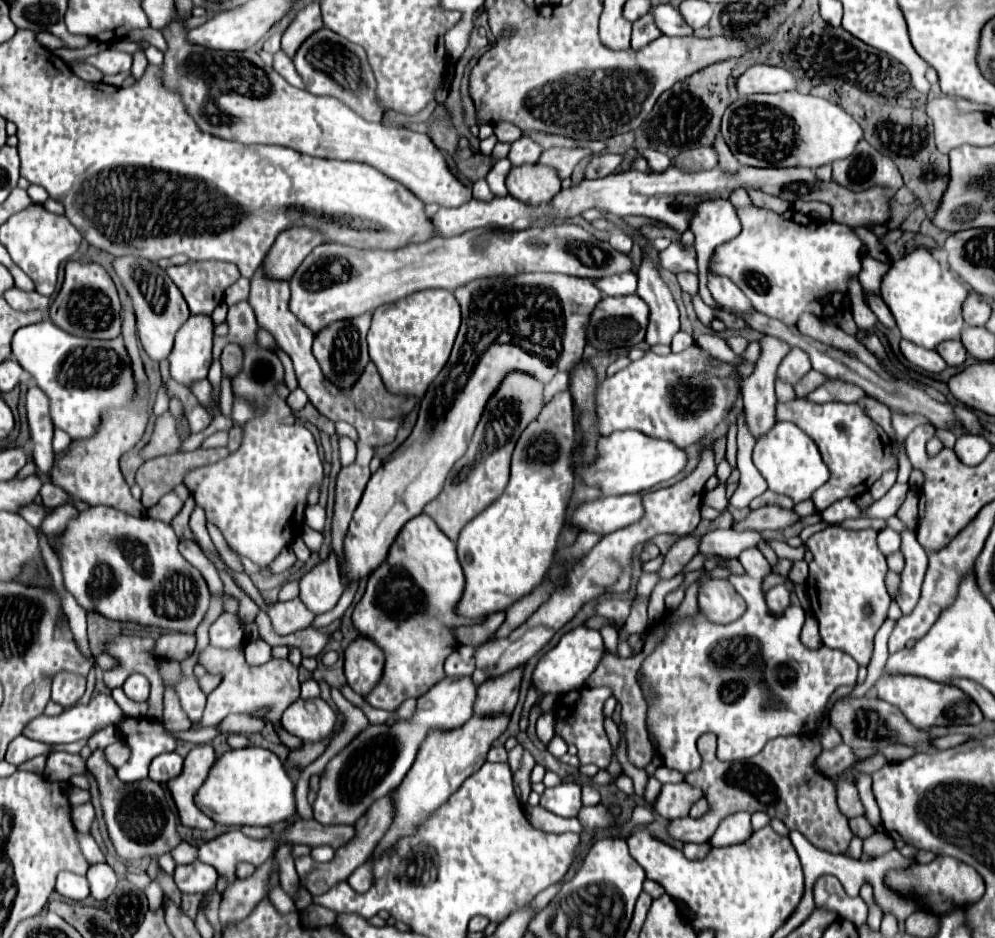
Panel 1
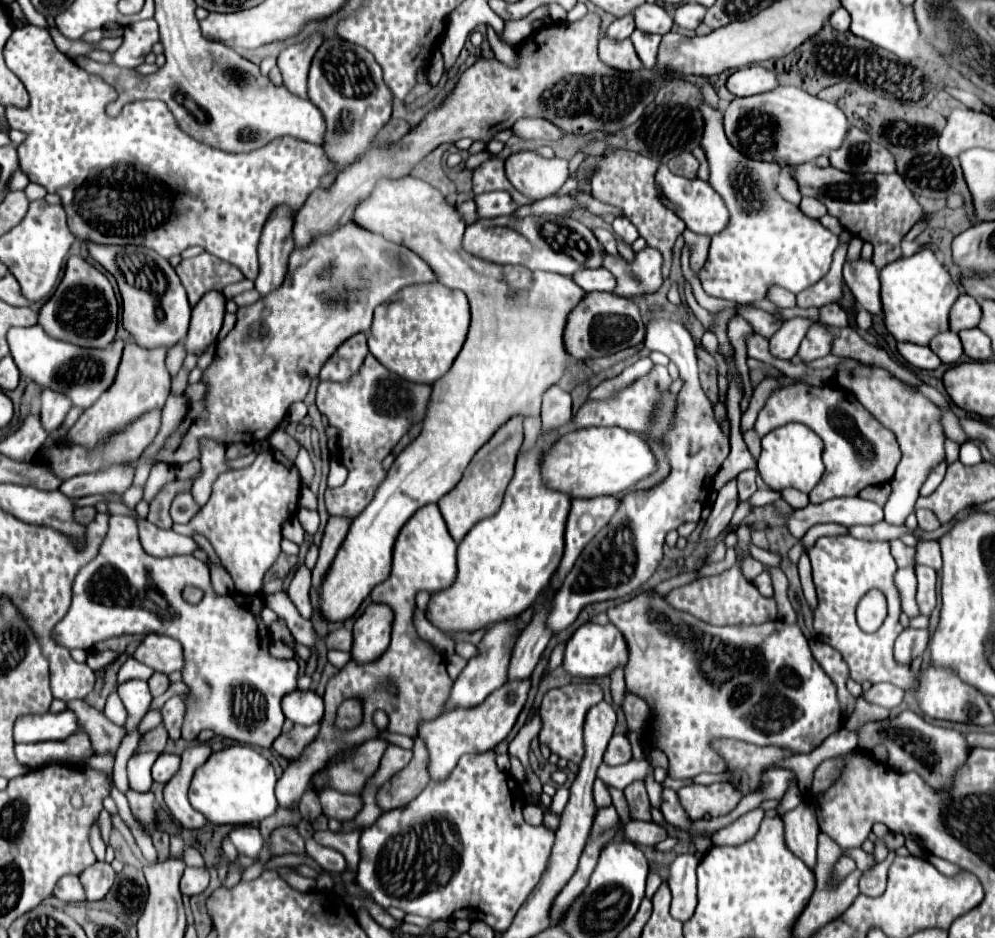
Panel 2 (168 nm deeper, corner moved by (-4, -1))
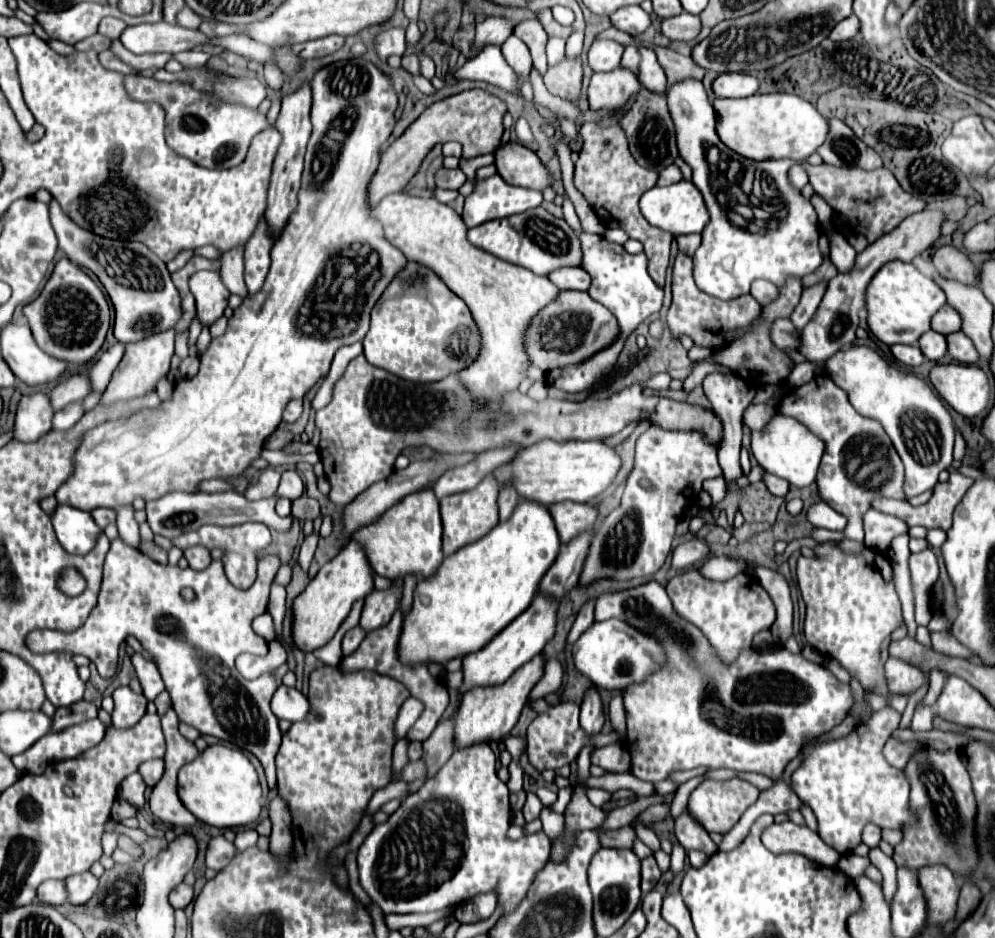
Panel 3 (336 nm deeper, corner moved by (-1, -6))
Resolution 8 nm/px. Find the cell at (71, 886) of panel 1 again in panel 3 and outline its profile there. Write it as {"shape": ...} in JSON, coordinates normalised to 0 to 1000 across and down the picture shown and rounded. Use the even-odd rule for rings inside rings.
{"shape":[[[46,938],[38,947],[38,962],[60,966],[68,962],[68,949],[64,949],[64,938]]]}

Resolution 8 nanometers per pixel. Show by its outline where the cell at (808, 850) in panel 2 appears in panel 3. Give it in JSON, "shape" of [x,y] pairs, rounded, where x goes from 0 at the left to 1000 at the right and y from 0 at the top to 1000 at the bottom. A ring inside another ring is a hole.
{"shape":[[[794,874],[770,883],[766,889],[766,898],[776,910],[796,908],[826,923],[830,923],[830,906],[836,906],[818,885],[814,885],[812,881],[802,881]]]}

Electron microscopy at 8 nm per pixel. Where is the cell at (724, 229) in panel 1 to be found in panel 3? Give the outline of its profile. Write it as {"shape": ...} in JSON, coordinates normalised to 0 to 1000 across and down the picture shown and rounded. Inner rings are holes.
{"shape":[[[689,192],[673,196],[673,198],[657,198],[657,200],[653,200],[643,211],[643,224],[645,224],[647,232],[655,241],[661,241],[661,243],[665,243],[669,247],[675,247],[677,252],[704,249],[708,245],[708,241],[712,239],[712,235],[714,235],[712,222],[708,217],[708,211],[706,211],[704,203],[695,194],[689,194]]]}

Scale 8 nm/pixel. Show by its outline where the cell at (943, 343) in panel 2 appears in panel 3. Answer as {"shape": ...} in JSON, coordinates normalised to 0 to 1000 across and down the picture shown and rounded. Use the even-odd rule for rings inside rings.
{"shape":[[[933,352],[927,360],[925,360],[925,373],[929,375],[929,380],[933,384],[947,384],[953,377],[953,367],[951,367],[951,358],[939,352]]]}

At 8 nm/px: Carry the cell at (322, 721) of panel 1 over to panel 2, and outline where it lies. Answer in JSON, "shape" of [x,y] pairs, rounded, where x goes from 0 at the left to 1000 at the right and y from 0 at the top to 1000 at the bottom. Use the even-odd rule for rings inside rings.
{"shape":[[[296,735],[282,747],[282,756],[288,767],[298,773],[317,773],[325,767],[325,745],[317,737]]]}

